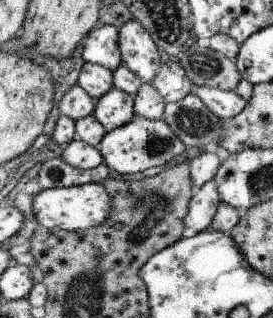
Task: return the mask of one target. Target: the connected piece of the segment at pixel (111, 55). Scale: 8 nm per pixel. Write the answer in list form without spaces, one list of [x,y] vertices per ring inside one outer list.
[[[105,25],[92,30],[84,38],[82,59],[84,63],[98,64],[111,72],[118,68],[122,63],[116,28]]]

